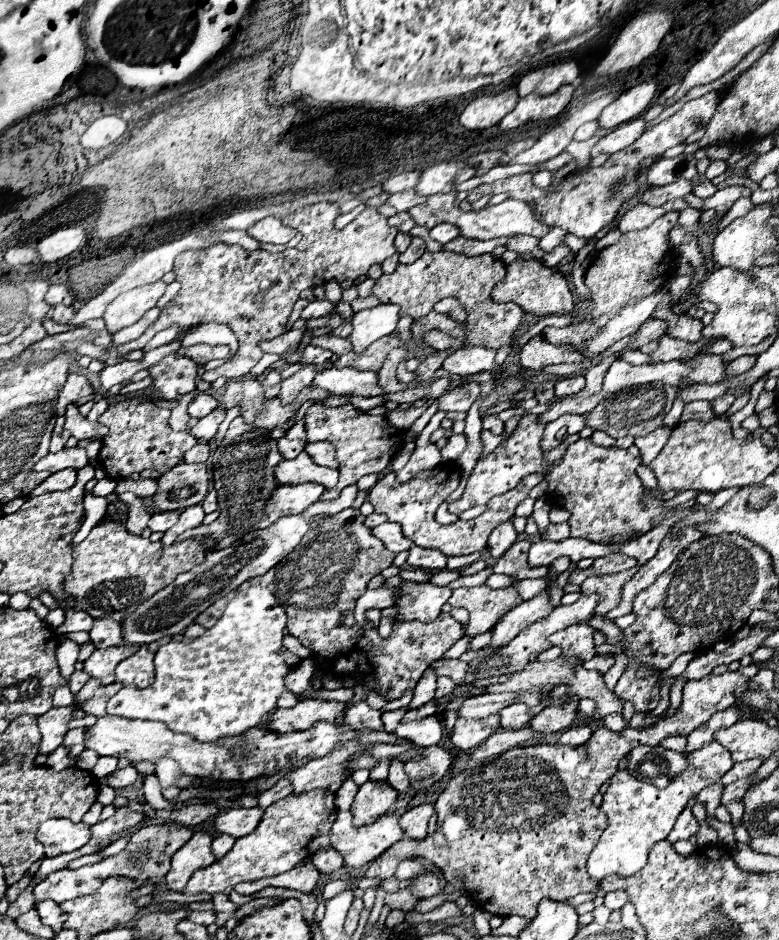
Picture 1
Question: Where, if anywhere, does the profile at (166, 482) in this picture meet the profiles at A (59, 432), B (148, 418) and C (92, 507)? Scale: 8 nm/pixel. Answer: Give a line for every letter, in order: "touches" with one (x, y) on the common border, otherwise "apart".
A: apart
B: touches (172, 467)
C: apart

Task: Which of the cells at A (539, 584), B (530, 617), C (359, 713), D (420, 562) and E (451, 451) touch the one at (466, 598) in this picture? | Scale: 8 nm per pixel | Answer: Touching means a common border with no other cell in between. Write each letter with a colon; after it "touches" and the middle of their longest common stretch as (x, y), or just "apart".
A: touches (518, 592)
B: touches (513, 608)
C: apart
D: apart
E: apart

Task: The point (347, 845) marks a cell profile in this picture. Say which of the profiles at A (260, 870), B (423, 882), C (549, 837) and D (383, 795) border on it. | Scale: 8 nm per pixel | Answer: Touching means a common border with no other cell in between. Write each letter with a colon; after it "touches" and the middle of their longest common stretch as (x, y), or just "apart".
A: touches (330, 830)
B: apart
C: touches (386, 849)
D: touches (366, 823)

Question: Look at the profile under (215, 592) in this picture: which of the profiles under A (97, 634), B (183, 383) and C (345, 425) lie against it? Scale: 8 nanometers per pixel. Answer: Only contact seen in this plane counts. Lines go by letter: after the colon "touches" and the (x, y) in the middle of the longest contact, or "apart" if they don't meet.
A: touches (123, 634)
B: apart
C: touches (339, 492)

